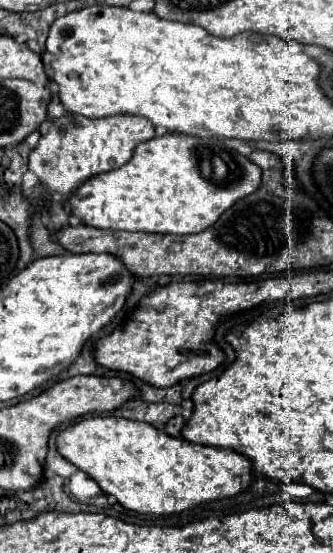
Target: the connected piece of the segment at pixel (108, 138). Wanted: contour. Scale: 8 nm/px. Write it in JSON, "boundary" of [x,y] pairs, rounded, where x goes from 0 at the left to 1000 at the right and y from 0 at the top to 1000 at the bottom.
{"boundary":[[[195,206],[153,217],[141,242],[123,242],[117,260],[87,278],[87,307],[159,347],[207,354],[261,322],[369,300],[399,268],[465,246],[459,224],[423,210],[315,210],[255,213],[243,206]]]}

